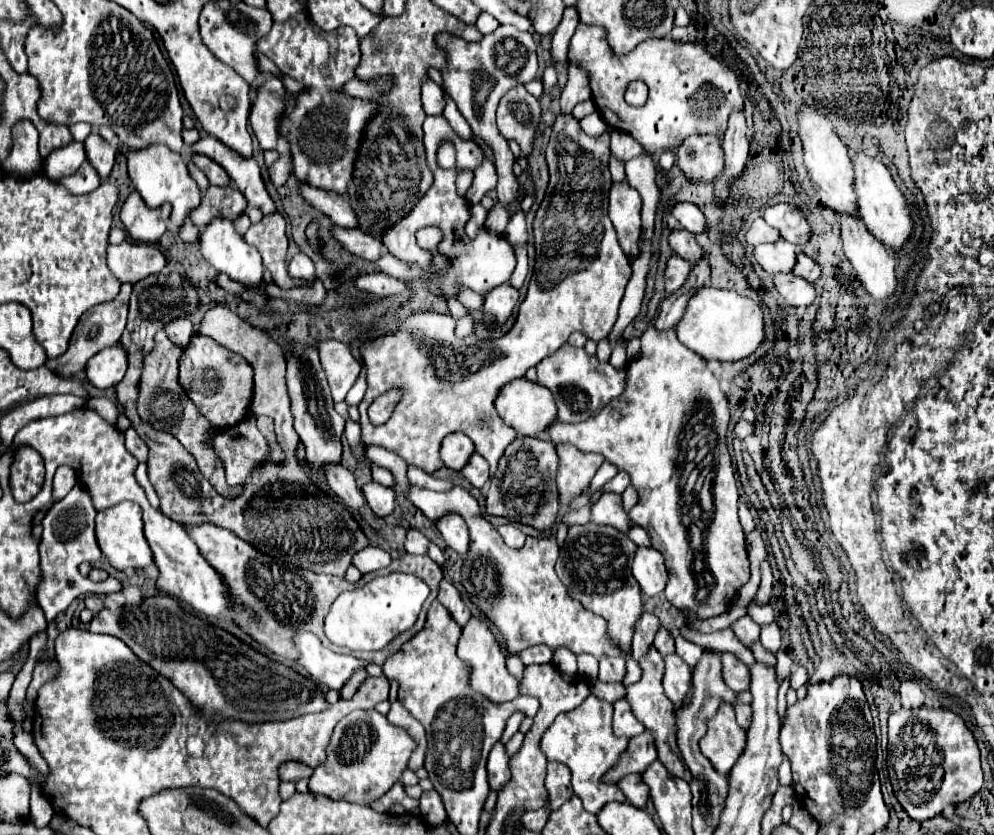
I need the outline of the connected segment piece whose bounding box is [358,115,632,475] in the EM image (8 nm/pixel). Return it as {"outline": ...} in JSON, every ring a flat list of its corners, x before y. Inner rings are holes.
{"outline":[[560,115,560,117,556,119,556,123,554,123,554,127,552,127,550,143,548,143,548,147,546,147,546,163,548,163,548,169,550,169,550,181,548,181,544,199,542,199,542,203,540,203,540,209,538,209,538,213,536,213,536,217,534,217,534,225,532,225,532,229,534,229,534,245,536,245,534,275,532,275,532,279,530,279,526,299,524,299,522,305,520,305,518,319,516,319,514,327,512,327,504,337,500,337,500,339,478,339,476,335,468,335,468,337,464,337,464,339,456,339,456,337,454,337,454,319,452,319,452,317,438,315,438,313,416,313,416,315,412,315,408,321,404,321,404,325,400,327,400,331,388,333,386,337,378,337,376,341,366,343,364,347,360,347,362,357,364,357,364,363,366,363,366,373,368,373,368,391,366,391,364,399,362,399,362,403,358,405,358,411,360,411,360,425,362,425,362,441,364,441,366,445,378,445,378,447,384,447,384,449,388,449,388,451,394,451,394,453,400,455,408,465,416,465,416,467,420,467,420,469,432,473,432,471,436,471,436,469,440,469,444,466,440,459,440,455,438,455,440,441,442,441,446,435,460,431,460,433,468,435,468,437,474,441,476,451,490,463,492,475,494,475,496,465,498,465,498,461,500,461,500,455,504,455,504,449,516,439,516,431,512,431,512,427,504,425,504,421,498,417,498,413,496,413,496,409,494,409,494,399,496,399,500,387,502,387,504,383,516,379,516,377,524,377,524,373,526,373,530,367,538,365,546,355,552,355,560,345,564,345,570,333,580,331,580,333,584,333,588,339,592,339,592,341,598,343,598,341,602,341,602,339,612,331,612,327,614,327,614,323,616,323,616,319,618,319,618,307,620,307,620,301,622,301,622,297,624,297,624,289,626,289,626,283,628,283,628,279,630,279,630,275,632,275,632,269,630,269,628,257,624,255,624,251,622,251,620,245,618,245,616,231,614,231,610,219,608,219,608,191,610,191,610,185,612,185,612,181,610,181,610,171,608,171,608,159,610,159,610,135,608,135,608,133,604,133,604,135,598,137,598,139,594,139,594,137,588,137,588,135,580,129,578,121,576,121,572,115],[390,387,404,387,404,399,398,403,398,407,394,409,392,417,390,417,384,425,378,425,378,427,376,427,376,425,372,425,370,419,368,419,368,413,366,413,366,411,368,411,368,405,370,405,378,395,382,395,386,389,390,389]]}

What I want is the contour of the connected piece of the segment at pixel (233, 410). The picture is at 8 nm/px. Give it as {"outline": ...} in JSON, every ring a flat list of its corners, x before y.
{"outline":[[196,335,188,343,188,349,184,349,180,357,178,381,188,399,200,409,200,413,212,425,222,429,238,425,252,401,252,367,248,365,248,361,244,361,244,357,238,357,238,353,224,349,222,345,212,341,212,337]]}

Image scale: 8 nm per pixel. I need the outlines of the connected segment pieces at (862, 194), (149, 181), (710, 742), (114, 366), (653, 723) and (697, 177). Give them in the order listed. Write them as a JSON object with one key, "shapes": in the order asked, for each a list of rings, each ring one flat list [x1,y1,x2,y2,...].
{"shapes":[[[864,151,852,153,852,167,854,167,854,189,856,189,856,203,858,203,858,213,866,227,892,251,898,251,906,239,912,235,912,221,908,217,908,205,892,181,892,175,884,163,880,163,874,157,868,157]],[[150,145,140,151,130,151,128,175,148,207,160,207,164,203,172,205,172,227,174,229,180,229,184,221,190,217,190,211,196,209,196,205,200,205,202,195,200,195,196,181,192,181,186,169,184,157,180,153,170,151,166,145]],[[724,703,708,721,706,735,700,739,700,751,720,775,728,775,746,745,746,733,738,727,734,707]],[[116,345,96,353,86,365,86,379,96,389,108,389,122,381,126,373,126,351]],[[650,647,646,657,642,657,640,661,640,669,642,669,642,679,630,687,626,687,626,699,636,715,638,721,644,723,644,727,648,731,652,731,654,741,656,741,656,751,658,751,658,759,664,763,664,767,674,775,680,777,684,781,690,781,690,773,688,767,684,765,684,759,680,757,680,749,676,745,676,727,674,727,674,715,672,715,672,701,668,701,668,697,664,695,662,689,662,673,664,673,664,661,662,655,656,653,656,647]],[[694,135,676,151,676,163,692,183,710,183,724,169,724,153,720,137]]]}

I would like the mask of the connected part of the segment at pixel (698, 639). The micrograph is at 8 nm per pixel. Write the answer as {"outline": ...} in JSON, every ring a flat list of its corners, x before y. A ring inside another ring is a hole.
{"outline":[[684,626,680,629,680,635,686,640,700,645,700,647,712,647,712,649,716,649,716,651,730,651,730,653,734,653,740,661,744,661,748,667,750,667,750,661,754,659,752,651,750,651,748,647,744,647,744,645,734,637,732,629,722,629,722,631,716,631,716,633,701,634]]}

